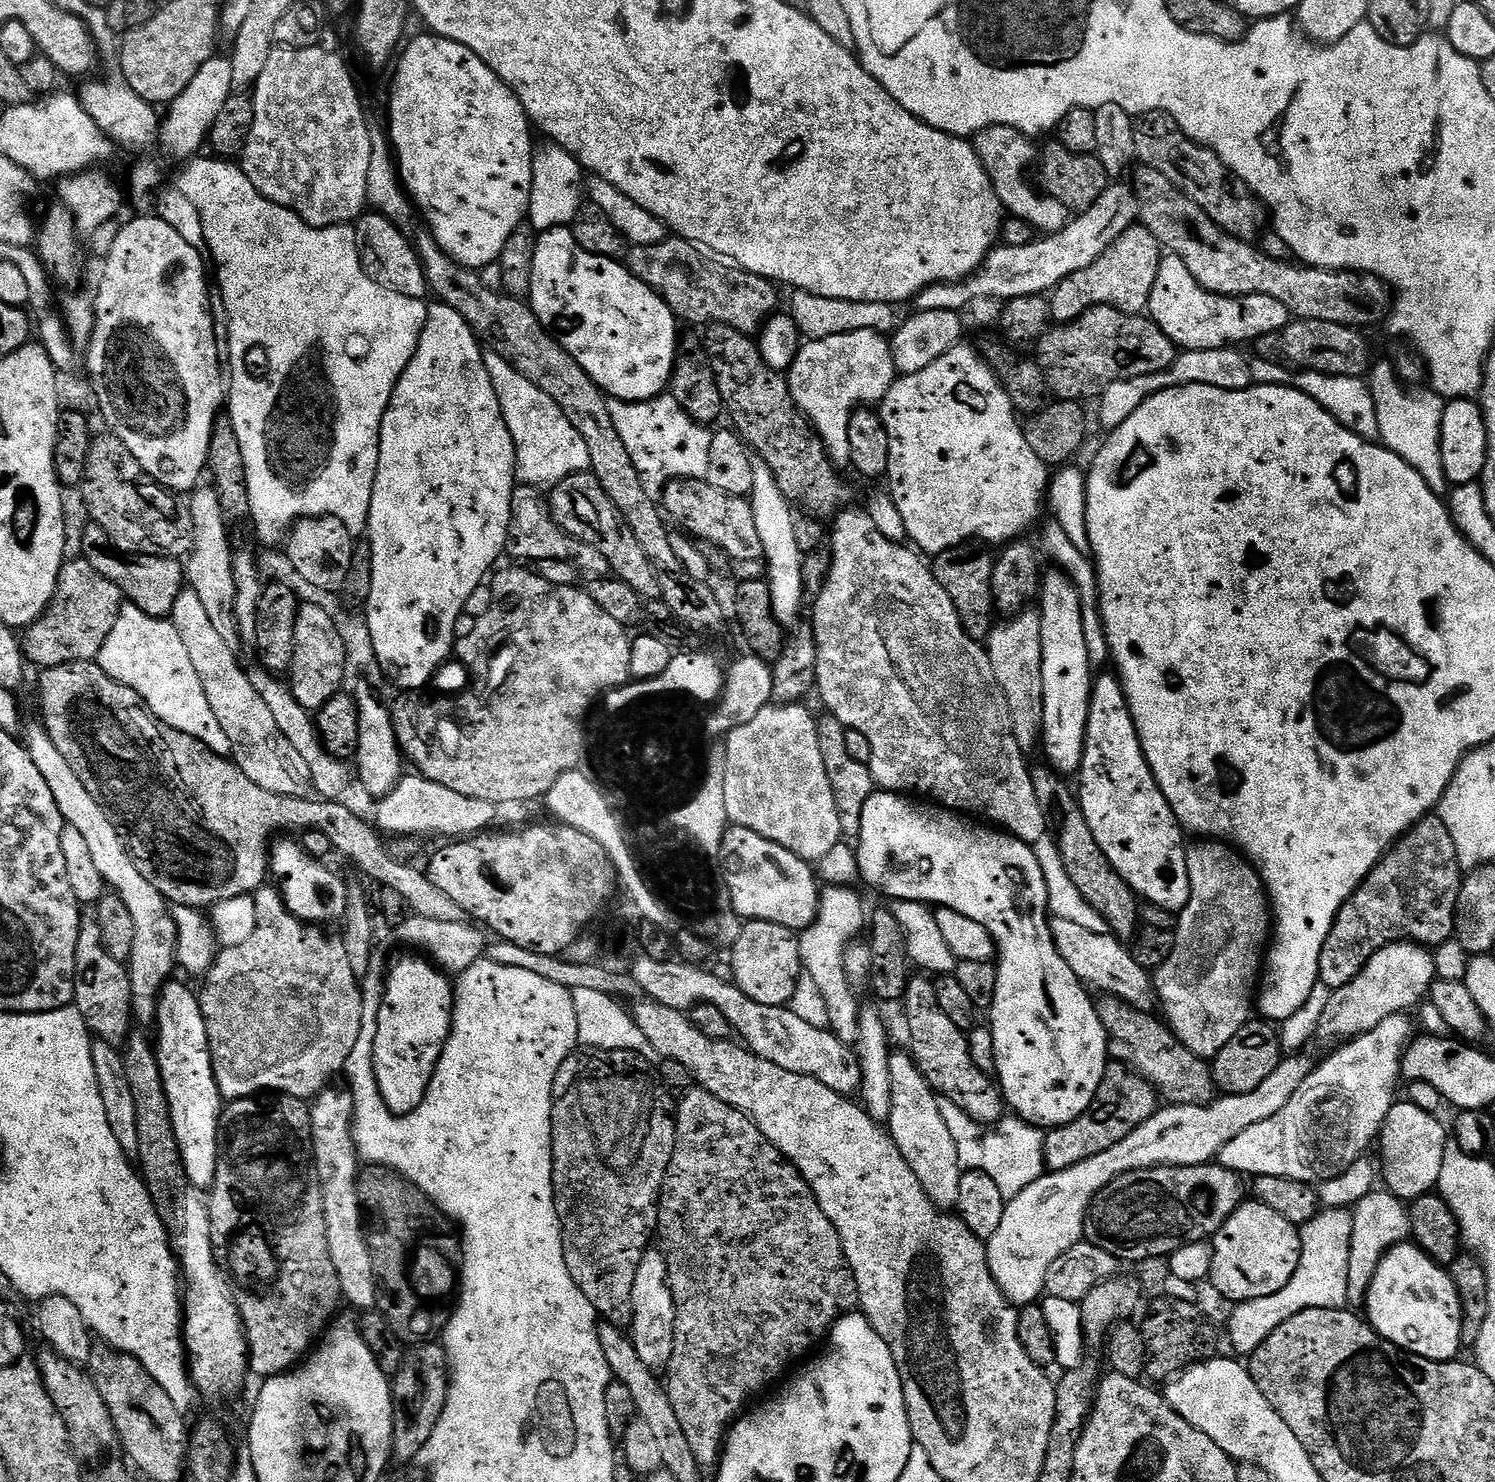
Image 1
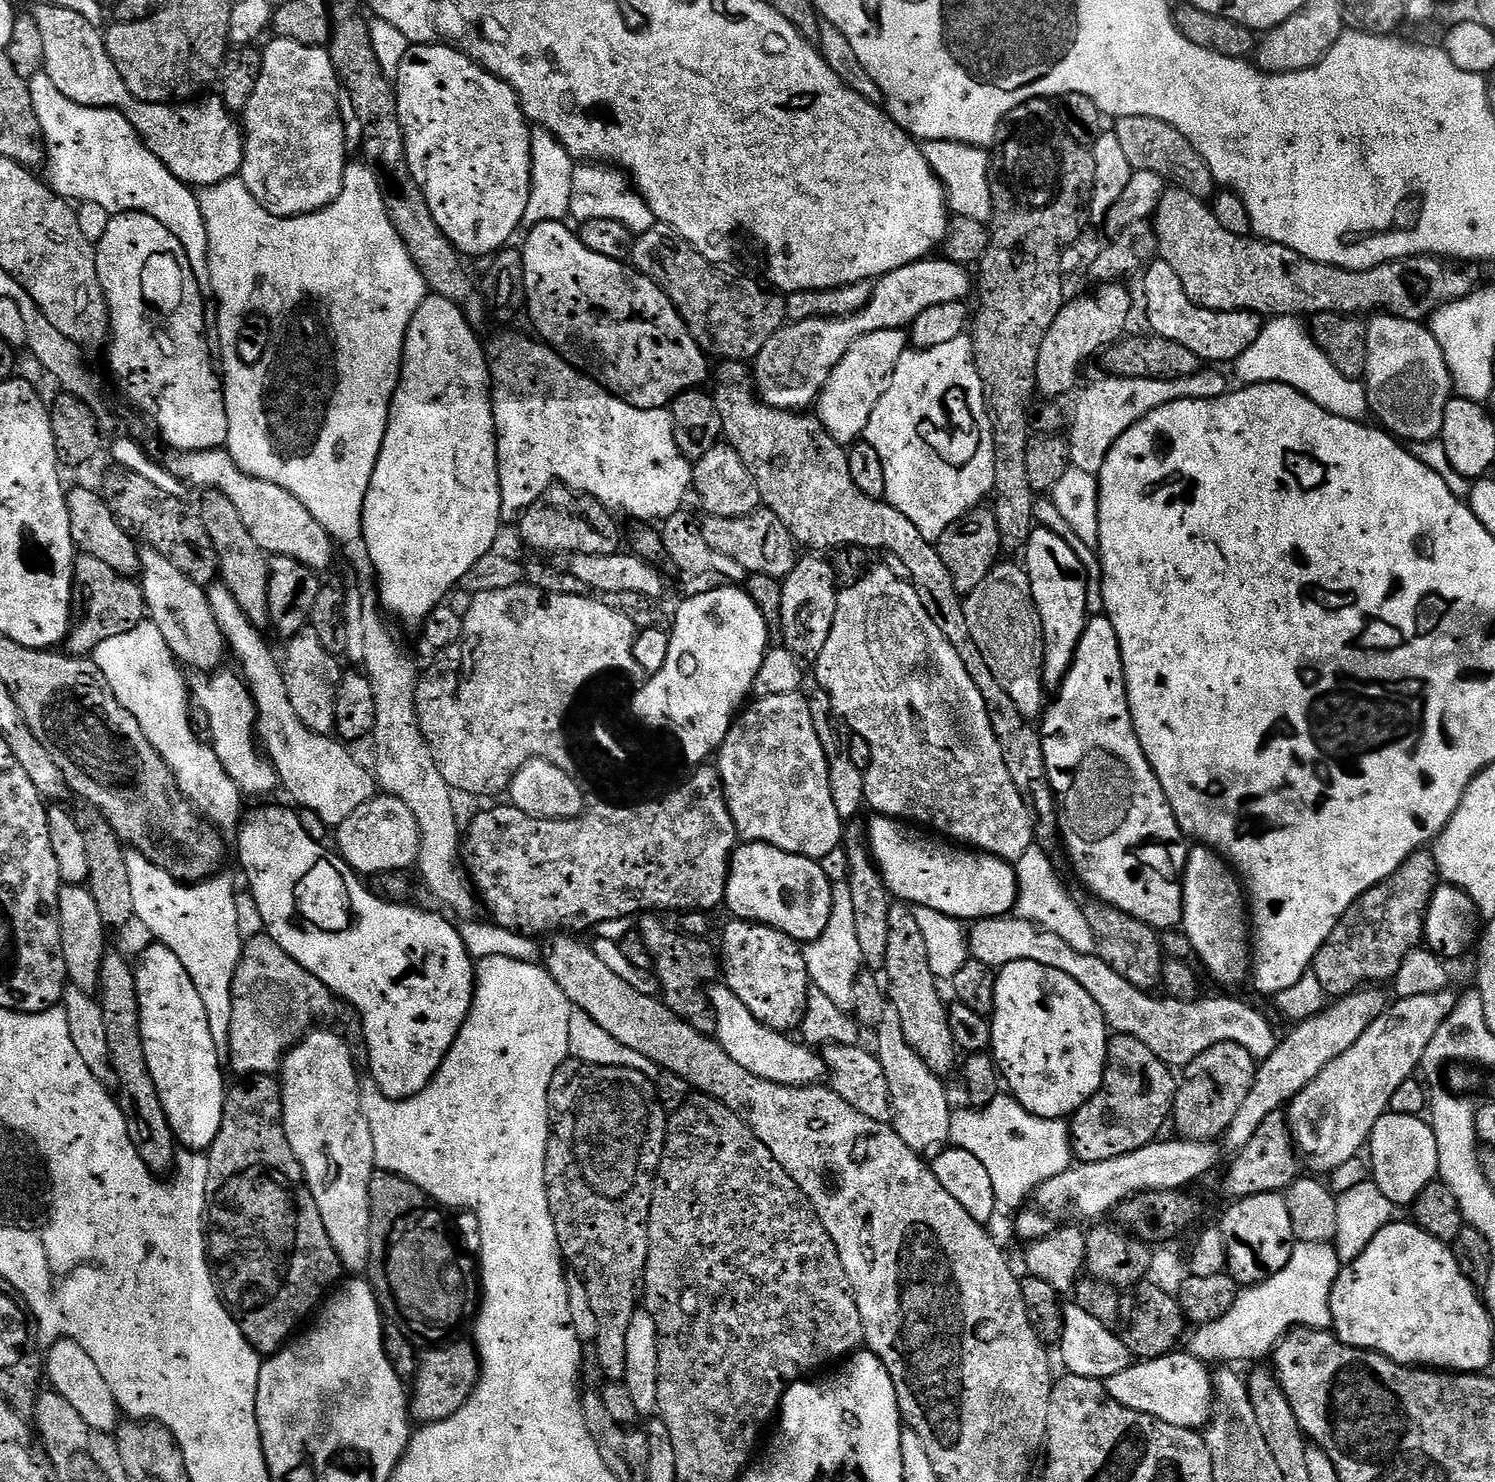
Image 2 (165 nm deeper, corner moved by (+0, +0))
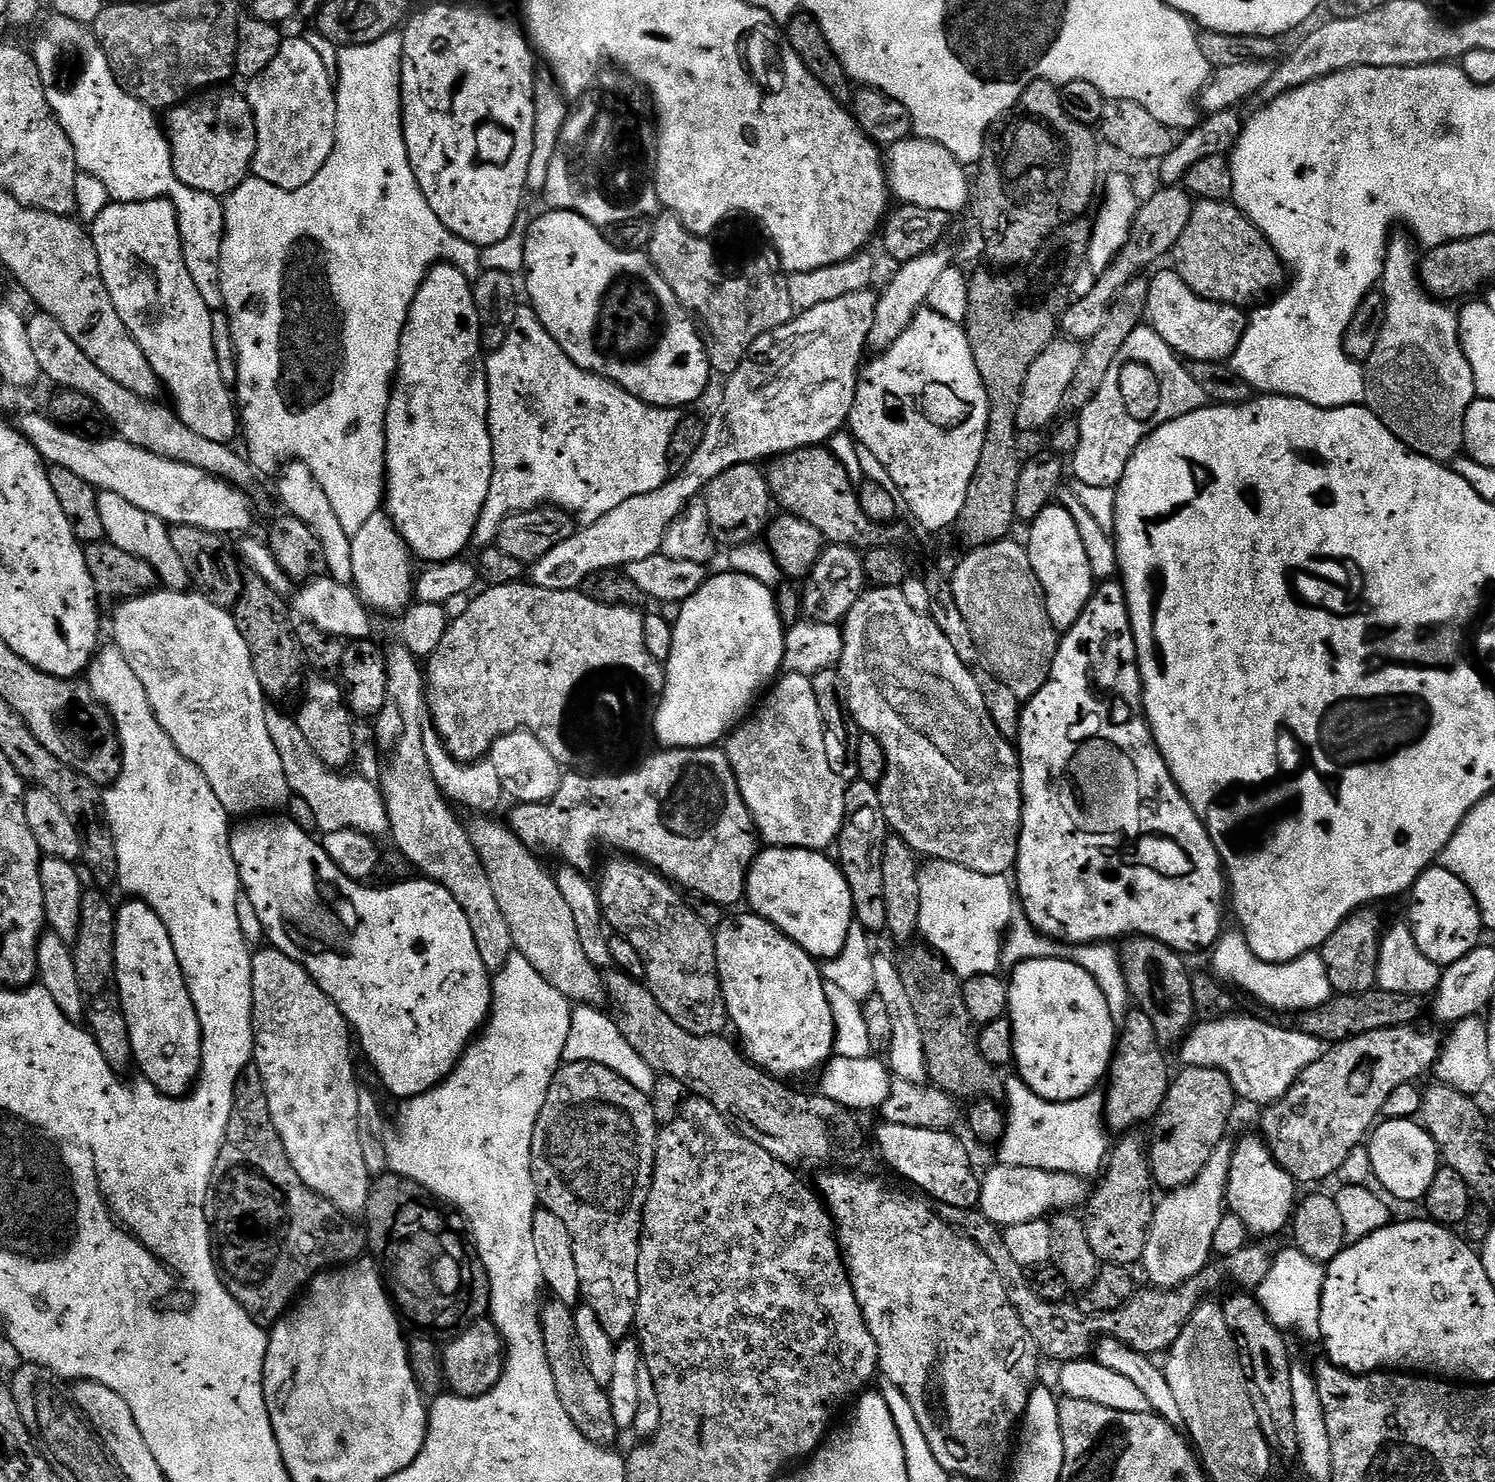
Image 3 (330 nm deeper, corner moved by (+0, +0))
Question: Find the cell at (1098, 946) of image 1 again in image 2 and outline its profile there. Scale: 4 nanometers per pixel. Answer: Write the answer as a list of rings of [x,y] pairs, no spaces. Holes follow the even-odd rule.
[[[988,917],[977,920],[969,927],[968,937],[968,951],[971,959],[980,961],[983,965],[990,965],[994,970],[999,970],[1010,962],[1024,960],[1036,961],[1040,965],[1050,966],[1052,969],[1061,970],[1064,974],[1070,974],[1097,1002],[1111,1031],[1117,1035],[1138,1038],[1140,1042],[1145,1043],[1150,1050],[1154,1051],[1163,1064],[1167,1064],[1173,1069],[1183,1069],[1184,1065],[1190,1063],[1195,1056],[1202,1054],[1210,1046],[1222,1042],[1234,1042],[1238,1046],[1246,1046],[1246,1050],[1250,1050],[1250,1054],[1260,1062],[1264,1061],[1277,1046],[1278,1035],[1276,1036],[1275,1030],[1272,1029],[1271,1022],[1258,1009],[1251,1008],[1250,1005],[1243,1004],[1240,1000],[1227,1000],[1224,996],[1218,997],[1217,1000],[1204,1000],[1205,998],[1174,1000],[1165,998],[1163,995],[1154,997],[1153,993],[1133,986],[1095,953],[1074,950],[1058,934],[1046,931],[1039,925],[1020,917]]]

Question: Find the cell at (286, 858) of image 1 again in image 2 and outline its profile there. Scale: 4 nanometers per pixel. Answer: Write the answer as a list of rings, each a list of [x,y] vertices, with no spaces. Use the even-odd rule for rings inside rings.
[[[256,808],[252,813],[243,817],[236,836],[236,848],[240,851],[240,864],[248,871],[247,891],[258,902],[258,914],[262,914],[264,932],[298,966],[310,970],[314,978],[318,978],[328,987],[333,996],[339,998],[345,1005],[356,1008],[358,1014],[364,1019],[366,1046],[369,1047],[369,1064],[371,1079],[375,1080],[380,1092],[391,1100],[409,1100],[414,1098],[436,1076],[436,1071],[442,1066],[450,1046],[456,1041],[456,1035],[460,1032],[464,1020],[468,1017],[468,1011],[472,1009],[472,993],[476,991],[476,974],[474,971],[474,959],[467,952],[466,946],[460,937],[459,927],[447,915],[439,916],[436,912],[427,912],[424,908],[416,908],[412,904],[391,904],[373,894],[371,887],[364,888],[361,877],[352,871],[350,865],[344,861],[331,847],[325,846],[321,841],[310,838],[306,830],[302,830],[302,822],[295,811],[288,808]]]

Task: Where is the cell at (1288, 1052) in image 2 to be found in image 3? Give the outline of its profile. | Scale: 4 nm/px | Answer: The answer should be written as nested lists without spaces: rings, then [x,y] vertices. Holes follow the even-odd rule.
[[[1225,1138],[1214,1150],[1214,1154],[1210,1154],[1210,1162],[1202,1166],[1202,1174],[1198,1174],[1194,1182],[1185,1188],[1171,1189],[1164,1197],[1159,1197],[1156,1213],[1150,1222],[1142,1261],[1142,1269],[1152,1283],[1149,1285],[1160,1290],[1179,1288],[1207,1268],[1213,1259],[1214,1230],[1218,1230],[1218,1222],[1222,1222],[1226,1215],[1233,1147],[1233,1141]]]

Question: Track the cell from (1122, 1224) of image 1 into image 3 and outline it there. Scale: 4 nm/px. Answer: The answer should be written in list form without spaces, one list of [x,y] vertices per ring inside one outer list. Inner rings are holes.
[[[1409,1026],[1406,1028],[1391,1028],[1390,1030],[1370,1030],[1370,1034],[1362,1034],[1358,1038],[1350,1038],[1349,1040],[1343,1040],[1341,1044],[1331,1045],[1327,1050],[1321,1051],[1318,1062],[1314,1062],[1310,1066],[1306,1066],[1306,1070],[1302,1070],[1302,1074],[1292,1083],[1290,1090],[1283,1098],[1273,1100],[1271,1104],[1263,1109],[1264,1117],[1260,1120],[1261,1129],[1259,1128],[1259,1131],[1263,1135],[1270,1154],[1278,1162],[1278,1166],[1282,1166],[1282,1170],[1286,1170],[1286,1174],[1290,1174],[1290,1178],[1296,1181],[1297,1185],[1320,1184],[1323,1180],[1330,1179],[1351,1158],[1352,1151],[1360,1143],[1361,1147],[1369,1139],[1374,1125],[1381,1119],[1386,1098],[1390,1098],[1390,1094],[1394,1094],[1394,1090],[1398,1090],[1398,1086],[1416,1082],[1419,1076],[1424,1076],[1427,1072],[1429,1075],[1433,1071],[1436,1059],[1440,1056],[1441,1037],[1439,1035],[1436,1037],[1432,1032],[1419,1032],[1418,1029],[1419,1027]]]

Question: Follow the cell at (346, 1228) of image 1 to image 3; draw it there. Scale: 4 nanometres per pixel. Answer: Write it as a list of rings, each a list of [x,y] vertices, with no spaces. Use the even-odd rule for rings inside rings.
[[[271,946],[261,947],[259,951],[252,957],[252,1055],[254,1066],[262,1074],[270,1118],[282,1138],[290,1166],[294,1166],[298,1178],[302,1178],[306,1187],[311,1192],[317,1192],[323,1200],[329,1200],[345,1216],[359,1217],[368,1201],[372,1180],[358,1138],[358,1094],[361,1085],[356,1082],[356,1068],[352,1065],[354,1036],[348,1019],[301,964],[286,958],[286,954]]]

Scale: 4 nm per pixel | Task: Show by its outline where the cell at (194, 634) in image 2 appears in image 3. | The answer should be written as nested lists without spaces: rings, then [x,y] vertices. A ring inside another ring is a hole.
[[[100,492],[98,515],[102,518],[102,530],[107,543],[118,546],[118,550],[126,550],[128,554],[142,558],[142,562],[146,562],[156,571],[156,579],[165,589],[185,591],[189,587],[186,565],[178,555],[178,550],[174,550],[172,533],[164,521],[154,514],[146,514],[146,510],[138,510],[138,506],[126,502],[126,498],[121,495],[109,492]]]

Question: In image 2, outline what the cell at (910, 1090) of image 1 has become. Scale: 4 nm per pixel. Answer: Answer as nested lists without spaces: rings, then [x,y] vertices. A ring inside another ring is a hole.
[[[889,1006],[886,1014],[882,1014],[882,1022],[875,1029],[874,1036],[875,1054],[882,1062],[882,1070],[886,1070],[886,1082],[890,1082],[892,1127],[900,1135],[902,1142],[906,1142],[906,1146],[916,1152],[928,1154],[928,1151],[931,1153],[933,1150],[943,1149],[949,1143],[950,1118],[954,1111],[953,1105],[948,1105],[945,1081],[935,1076],[930,1066],[926,1066],[926,1062],[918,1058],[910,1042],[906,1042],[902,1018],[898,1016],[895,1006]]]

